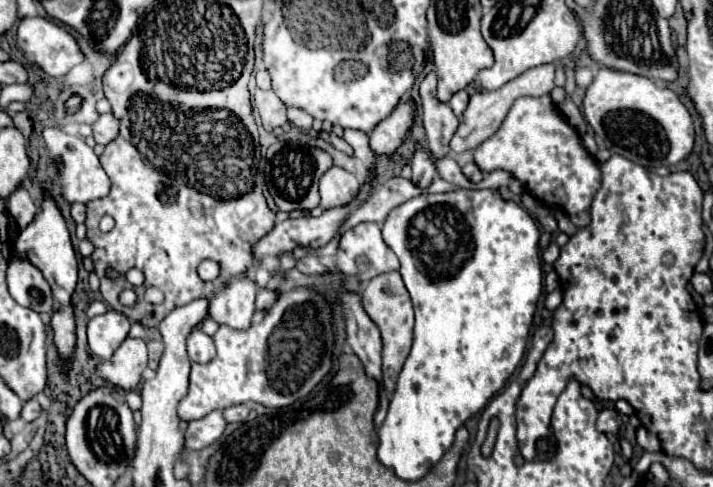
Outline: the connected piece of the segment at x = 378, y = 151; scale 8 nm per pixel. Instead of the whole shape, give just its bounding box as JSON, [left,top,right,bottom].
[369,99,417,157]

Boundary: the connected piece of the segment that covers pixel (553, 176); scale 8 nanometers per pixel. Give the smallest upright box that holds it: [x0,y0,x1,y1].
[473,95,601,227]

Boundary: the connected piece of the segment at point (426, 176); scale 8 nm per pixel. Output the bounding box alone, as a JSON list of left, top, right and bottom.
[411,143,437,187]

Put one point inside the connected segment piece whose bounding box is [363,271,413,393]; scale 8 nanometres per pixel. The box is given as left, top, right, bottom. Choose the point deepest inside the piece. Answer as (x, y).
(386, 300)

